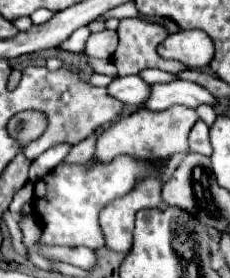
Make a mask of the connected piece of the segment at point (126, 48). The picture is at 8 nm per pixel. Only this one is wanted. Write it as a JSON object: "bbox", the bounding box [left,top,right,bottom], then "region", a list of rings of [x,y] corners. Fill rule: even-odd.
{"bbox":[111,17,187,77],"region":[[[141,17],[121,19],[117,35],[119,35],[119,47],[113,53],[111,61],[117,65],[121,77],[139,73],[141,69],[147,67],[157,67],[169,73],[187,69],[181,63],[159,57],[157,45],[169,35],[167,27],[161,23],[149,23]]]}

